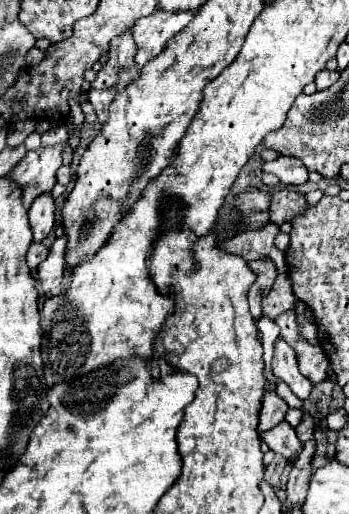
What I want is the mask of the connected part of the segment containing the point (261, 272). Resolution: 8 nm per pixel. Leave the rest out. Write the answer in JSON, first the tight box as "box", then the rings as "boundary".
{"box":[248,259,276,285],"boundary":[[[258,259],[258,261],[250,261],[248,263],[250,265],[250,269],[256,273],[256,277],[258,277],[258,281],[262,283],[262,285],[272,285],[274,283],[274,279],[276,279],[276,267],[274,267],[274,263],[270,261],[270,259]]]}

